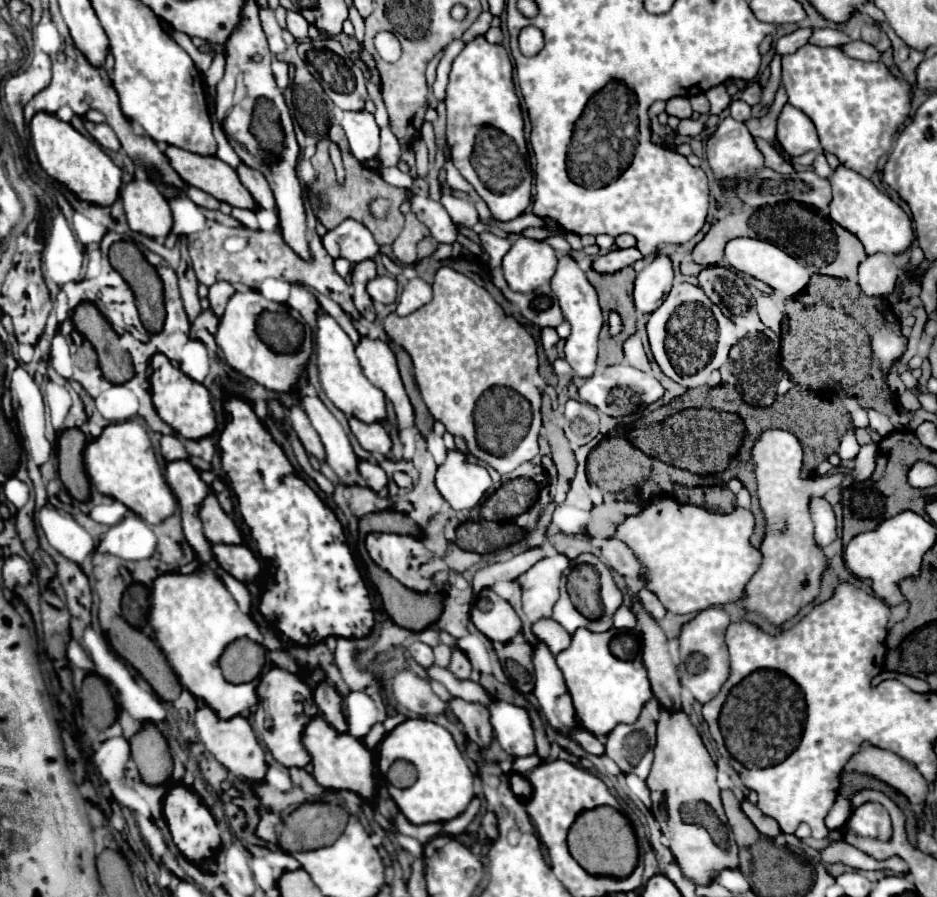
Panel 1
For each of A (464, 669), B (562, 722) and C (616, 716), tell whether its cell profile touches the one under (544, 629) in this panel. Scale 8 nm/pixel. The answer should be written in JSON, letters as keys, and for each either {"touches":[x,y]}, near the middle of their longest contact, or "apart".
{"A":"apart","B":{"touches":[547,647]},"C":{"touches":[566,647]}}

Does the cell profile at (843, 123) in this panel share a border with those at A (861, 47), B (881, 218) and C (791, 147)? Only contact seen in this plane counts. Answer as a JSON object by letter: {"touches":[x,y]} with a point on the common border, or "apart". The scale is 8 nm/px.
{"A":{"touches":[857,58]},"B":{"touches":[857,172]},"C":{"touches":[809,119]}}

